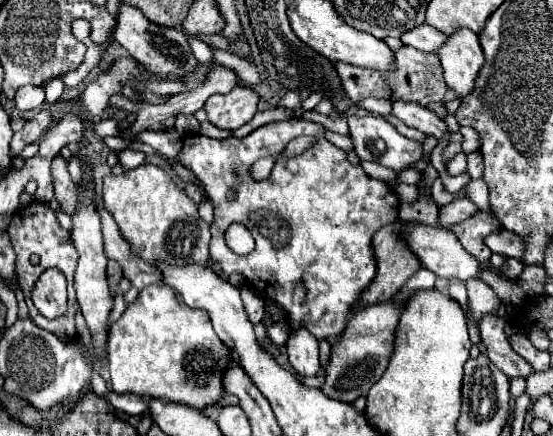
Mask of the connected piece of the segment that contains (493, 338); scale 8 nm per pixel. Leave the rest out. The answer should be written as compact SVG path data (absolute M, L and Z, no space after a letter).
M485 316L479 324L481 340L487 346L489 360L509 378L527 378L529 372L533 372L531 364L513 352L513 348L507 342L507 336L503 332L505 320L499 316Z

